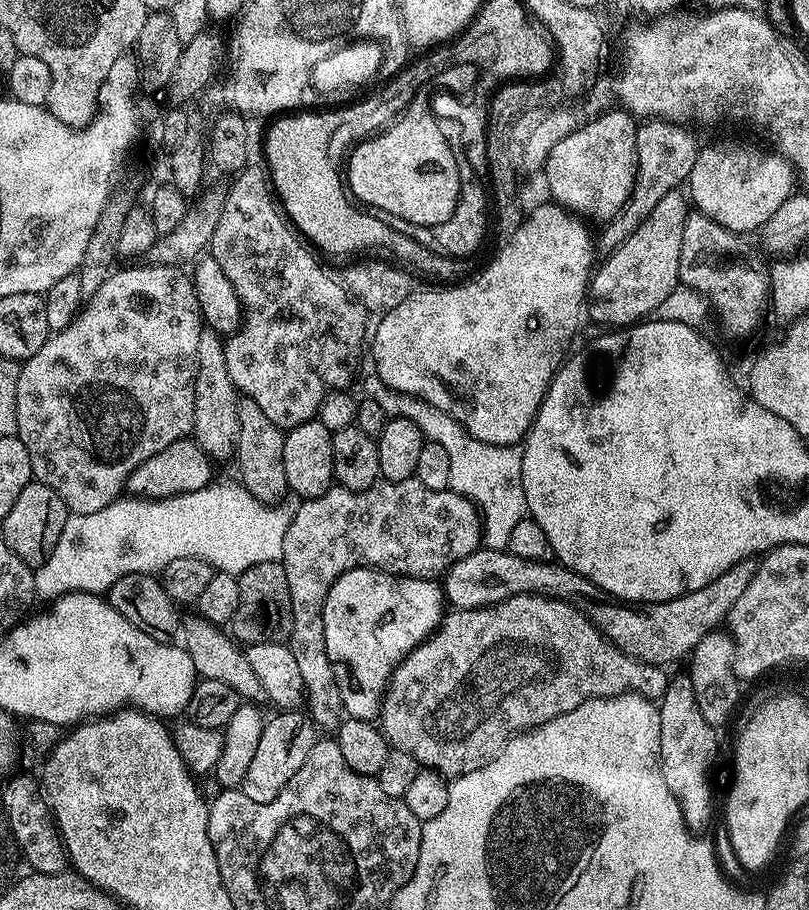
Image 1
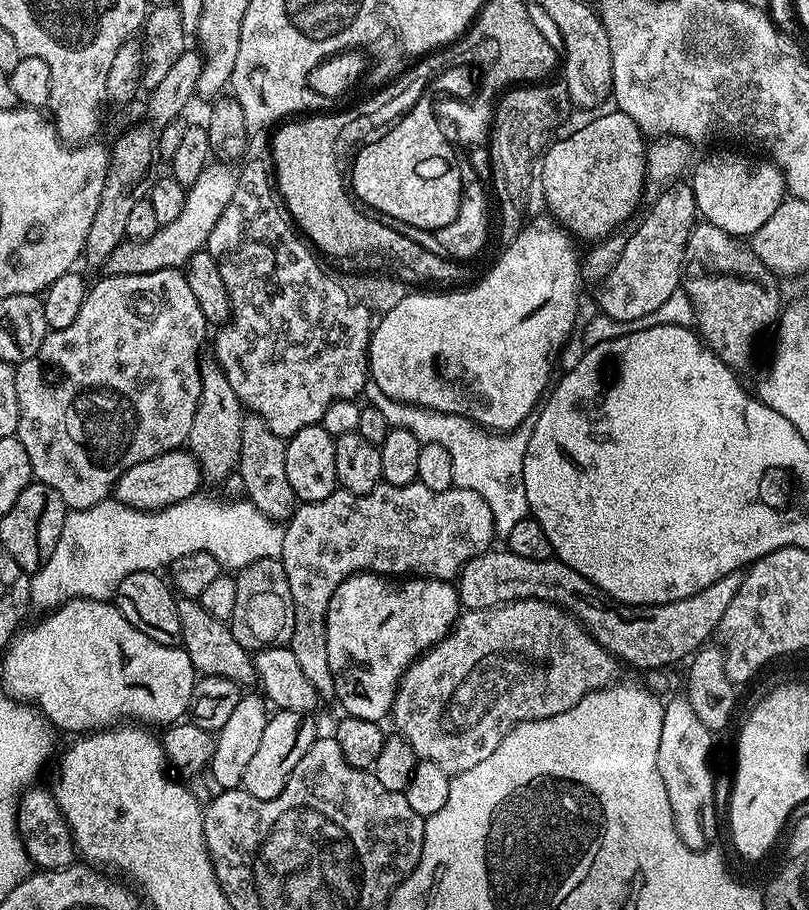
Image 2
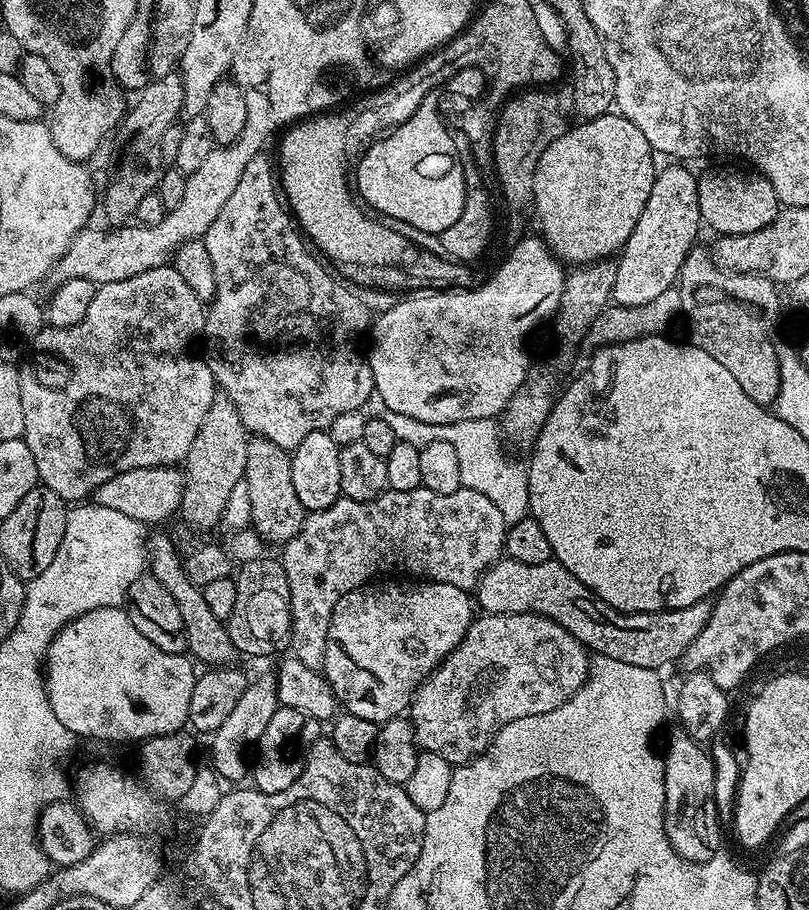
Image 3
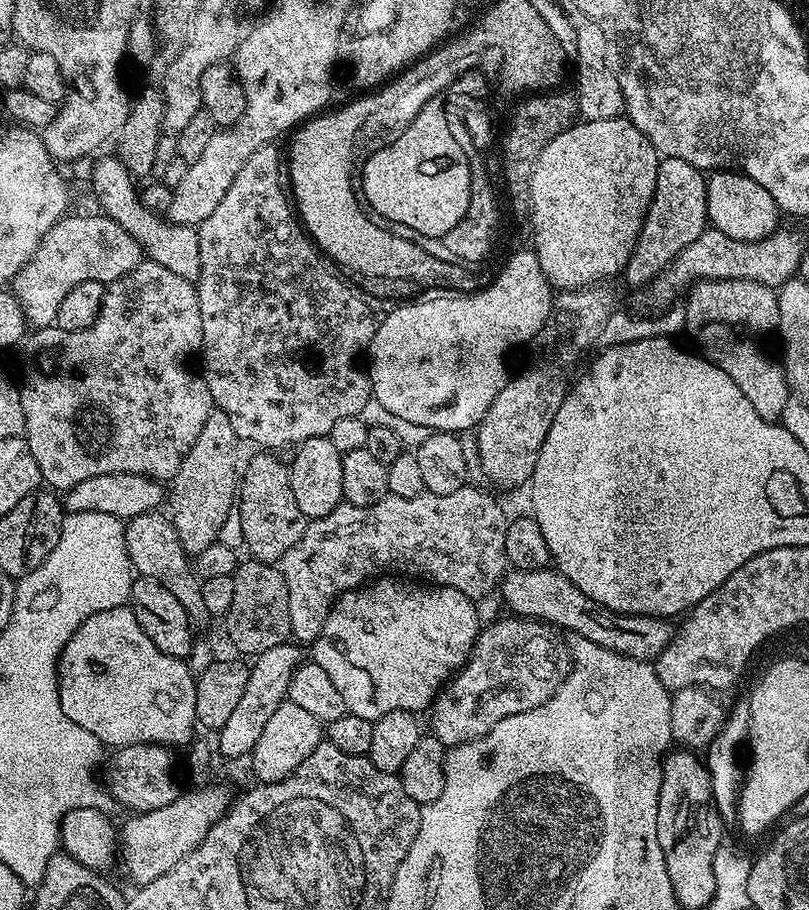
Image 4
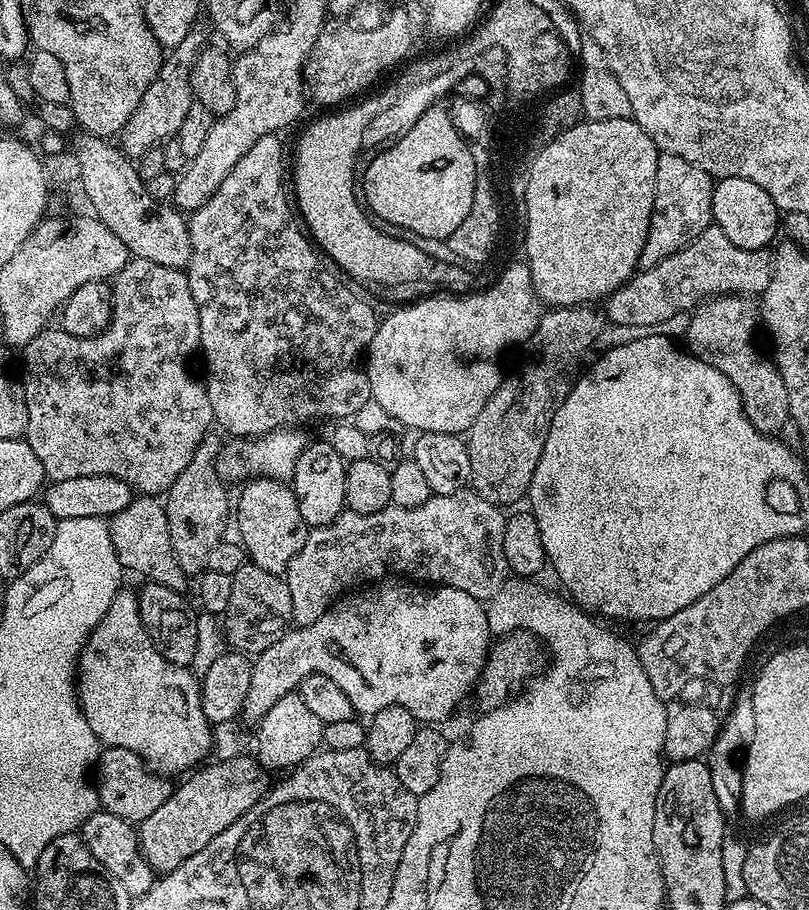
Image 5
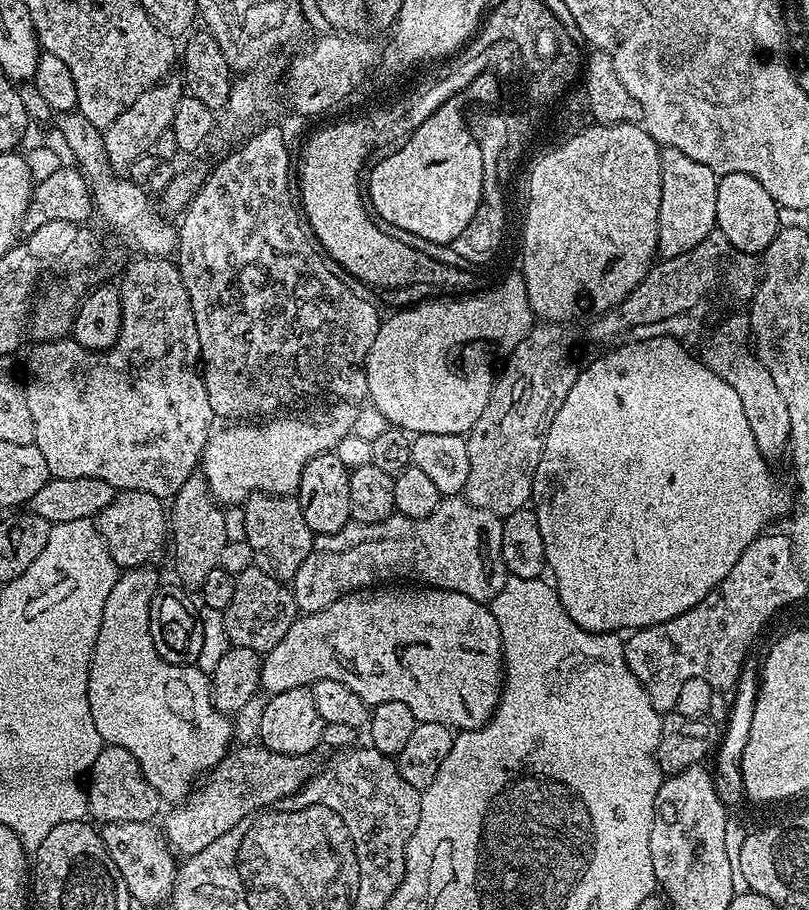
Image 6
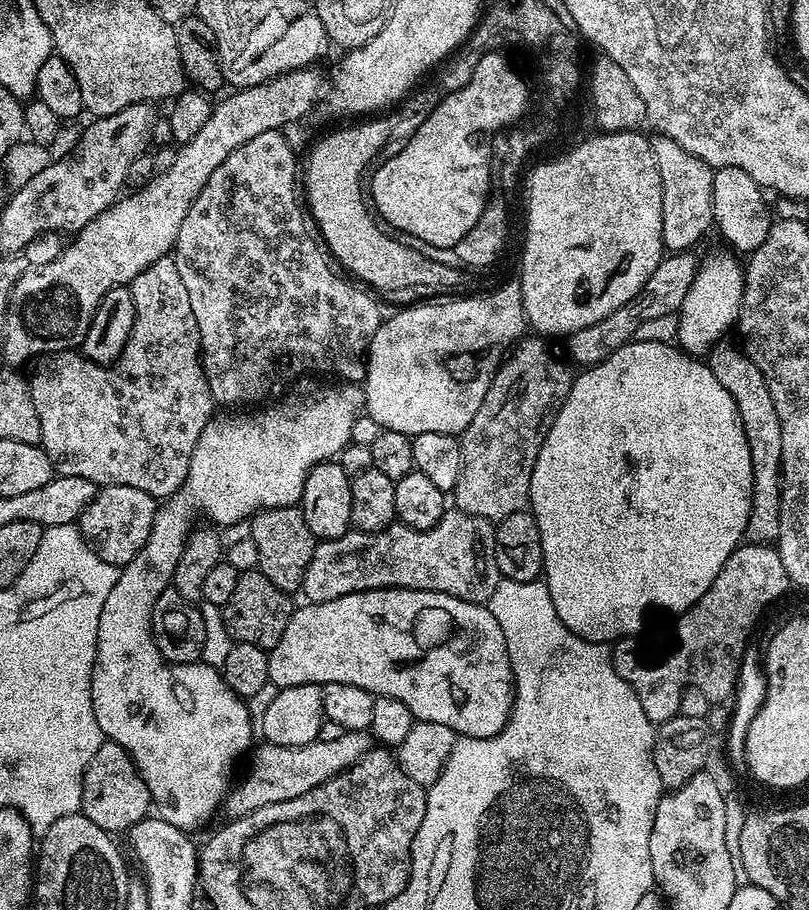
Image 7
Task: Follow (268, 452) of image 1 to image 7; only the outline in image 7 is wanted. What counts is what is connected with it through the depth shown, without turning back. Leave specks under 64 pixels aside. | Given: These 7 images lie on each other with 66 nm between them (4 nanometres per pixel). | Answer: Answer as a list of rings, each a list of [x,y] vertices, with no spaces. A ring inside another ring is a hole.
[[[299,507],[265,508],[251,517],[252,532],[250,539],[258,546],[258,571],[278,590],[289,594],[301,591],[306,574],[306,566],[310,566],[310,558],[318,543],[314,534],[310,534],[310,526],[306,526],[306,518]]]

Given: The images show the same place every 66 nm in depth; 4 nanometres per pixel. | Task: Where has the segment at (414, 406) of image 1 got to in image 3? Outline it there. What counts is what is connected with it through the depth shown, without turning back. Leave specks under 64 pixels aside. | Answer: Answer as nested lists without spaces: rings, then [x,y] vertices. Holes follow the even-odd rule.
[[[375,394],[368,399],[366,412],[371,419],[387,422],[394,430],[397,440],[410,442],[410,446],[415,448],[425,448],[430,446],[430,442],[449,444],[458,457],[463,487],[478,490],[478,494],[490,498],[490,502],[494,502],[494,506],[502,510],[505,525],[518,522],[523,516],[529,515],[527,467],[504,453],[505,445],[502,443],[502,434],[495,419],[474,418],[449,424],[418,422],[418,418],[410,418],[407,414],[398,414],[398,410],[390,410],[390,406],[386,406],[386,402],[382,402],[382,398]]]

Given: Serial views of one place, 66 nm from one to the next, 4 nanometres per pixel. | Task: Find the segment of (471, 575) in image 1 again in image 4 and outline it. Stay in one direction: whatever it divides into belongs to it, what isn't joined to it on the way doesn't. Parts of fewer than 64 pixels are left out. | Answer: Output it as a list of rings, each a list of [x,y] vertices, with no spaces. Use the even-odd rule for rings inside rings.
[[[552,566],[538,570],[518,568],[509,571],[500,582],[498,596],[504,599],[509,613],[542,620],[562,630],[566,628],[570,634],[590,638],[590,642],[598,642],[608,650],[626,654],[635,660],[655,661],[674,635],[673,625],[668,625],[671,623],[667,619],[615,612],[586,598],[586,594],[582,594],[582,590],[578,590],[578,586],[570,582],[570,578],[566,578]]]

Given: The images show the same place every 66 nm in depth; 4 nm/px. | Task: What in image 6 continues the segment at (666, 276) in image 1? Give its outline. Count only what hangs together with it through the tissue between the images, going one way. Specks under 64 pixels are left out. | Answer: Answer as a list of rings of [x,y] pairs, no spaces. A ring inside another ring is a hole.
[[[661,147],[662,202],[658,206],[658,240],[656,255],[660,260],[678,258],[686,250],[694,250],[706,234],[717,231],[718,177],[710,166],[694,162],[682,150]]]

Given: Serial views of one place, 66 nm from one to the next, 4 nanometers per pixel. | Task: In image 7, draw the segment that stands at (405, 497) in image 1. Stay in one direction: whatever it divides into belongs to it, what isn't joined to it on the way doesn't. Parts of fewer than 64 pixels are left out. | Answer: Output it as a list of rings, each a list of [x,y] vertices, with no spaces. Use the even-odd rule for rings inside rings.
[[[448,510],[437,524],[430,526],[430,530],[414,530],[397,522],[381,532],[350,530],[337,540],[319,541],[310,558],[310,566],[306,566],[302,596],[305,596],[303,599],[307,603],[317,604],[342,598],[346,594],[365,592],[371,588],[413,588],[450,594],[471,604],[487,605],[501,578],[496,557],[496,530],[493,521],[459,510]]]

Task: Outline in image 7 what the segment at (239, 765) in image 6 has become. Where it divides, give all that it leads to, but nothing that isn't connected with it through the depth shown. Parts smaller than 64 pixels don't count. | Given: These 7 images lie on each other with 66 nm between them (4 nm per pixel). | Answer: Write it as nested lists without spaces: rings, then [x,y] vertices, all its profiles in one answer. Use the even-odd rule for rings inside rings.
[[[367,731],[362,732],[344,732],[342,734],[342,738],[334,738],[331,740],[331,742],[322,742],[320,739],[315,740],[314,742],[310,742],[306,746],[274,746],[273,744],[264,742],[261,743],[261,748],[258,749],[257,747],[255,751],[251,753],[252,761],[248,764],[248,773],[245,774],[244,777],[237,779],[235,781],[234,787],[229,791],[227,797],[226,797],[226,812],[228,808],[228,816],[235,818],[238,816],[244,816],[247,812],[253,812],[254,810],[258,810],[262,806],[270,806],[274,802],[290,802],[290,798],[302,798],[302,794],[306,794],[309,790],[311,790],[314,786],[322,786],[322,782],[326,782],[330,778],[334,778],[336,775],[339,774],[339,772],[344,772],[346,769],[348,769],[350,766],[354,766],[358,761],[360,761],[363,756],[367,752],[372,751],[374,747],[374,740],[371,735]]]

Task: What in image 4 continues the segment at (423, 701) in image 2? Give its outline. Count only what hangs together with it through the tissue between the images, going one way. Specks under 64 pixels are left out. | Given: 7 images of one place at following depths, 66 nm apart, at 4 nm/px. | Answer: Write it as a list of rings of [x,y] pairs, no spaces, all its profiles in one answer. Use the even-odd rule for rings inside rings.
[[[527,616],[505,617],[481,627],[468,660],[432,701],[430,732],[445,746],[471,744],[498,726],[502,718],[534,710],[552,697],[568,675],[570,653],[553,625]]]

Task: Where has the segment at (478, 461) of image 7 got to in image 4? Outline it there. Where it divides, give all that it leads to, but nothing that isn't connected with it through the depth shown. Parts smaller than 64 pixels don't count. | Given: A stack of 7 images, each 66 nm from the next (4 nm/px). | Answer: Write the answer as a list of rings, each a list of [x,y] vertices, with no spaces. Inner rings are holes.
[[[601,282],[555,293],[542,330],[530,341],[532,353],[528,356],[528,365],[505,382],[498,398],[490,402],[490,410],[486,410],[474,429],[476,452],[480,455],[479,471],[484,472],[490,483],[500,488],[516,488],[531,481],[542,442],[546,442],[546,434],[550,434],[550,422],[554,422],[554,414],[558,414],[558,406],[562,406],[577,375],[576,363],[588,347],[597,343],[602,326],[617,307],[608,287]]]

